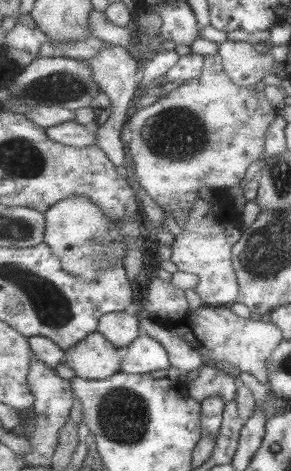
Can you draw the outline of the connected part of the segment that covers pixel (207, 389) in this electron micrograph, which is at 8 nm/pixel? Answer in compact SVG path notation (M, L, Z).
M207 362L202 369L200 379L190 384L189 390L192 391L192 396L201 402L220 395L226 399L227 403L230 403L238 397L239 387L240 382L232 375L228 375L226 371L217 369L214 364Z

